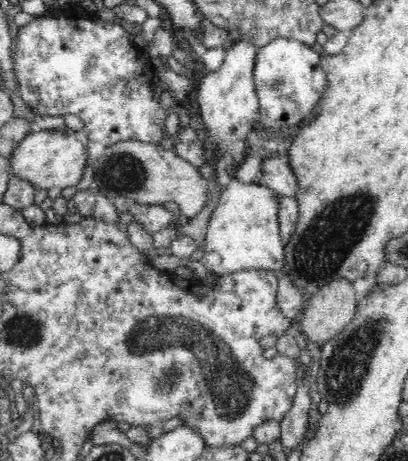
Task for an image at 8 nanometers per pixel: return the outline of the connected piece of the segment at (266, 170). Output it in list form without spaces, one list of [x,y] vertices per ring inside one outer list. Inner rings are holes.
[[[275,154],[265,158],[261,163],[261,172],[265,185],[278,191],[282,197],[297,197],[299,195],[299,180],[289,163],[283,162]]]

